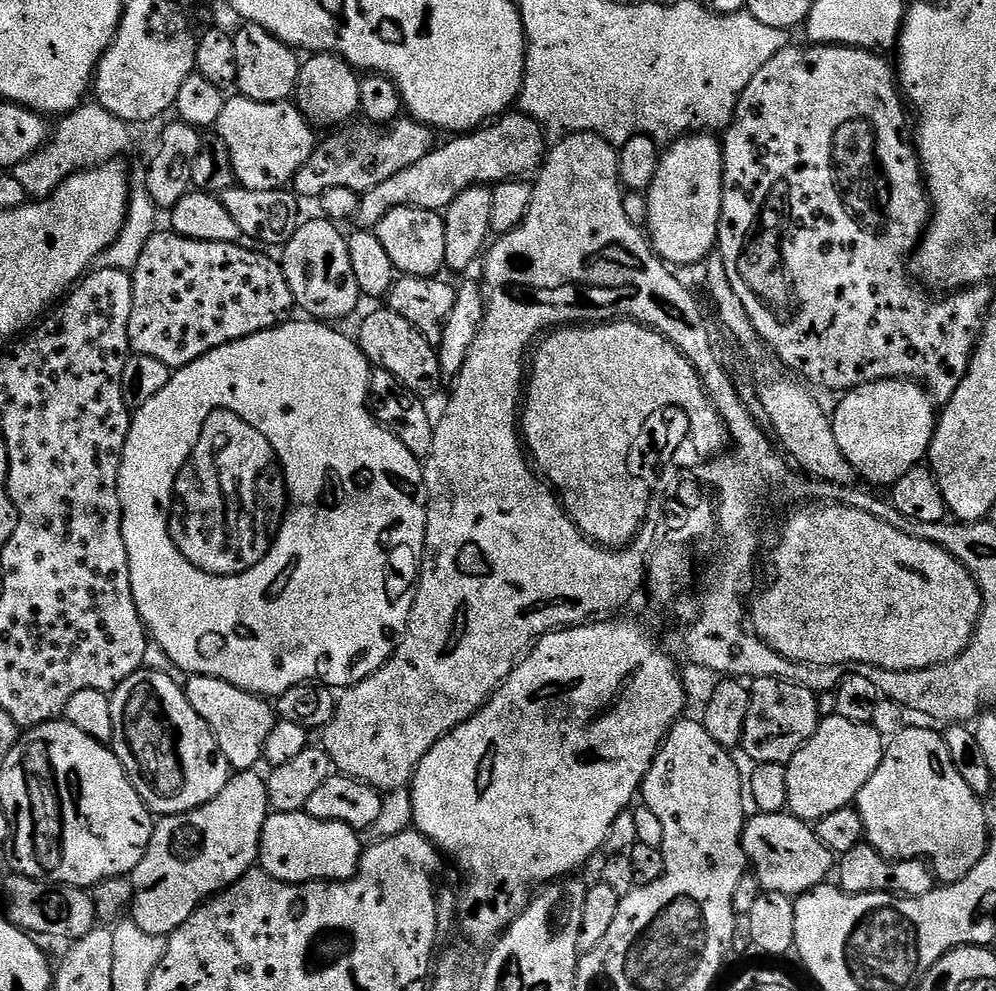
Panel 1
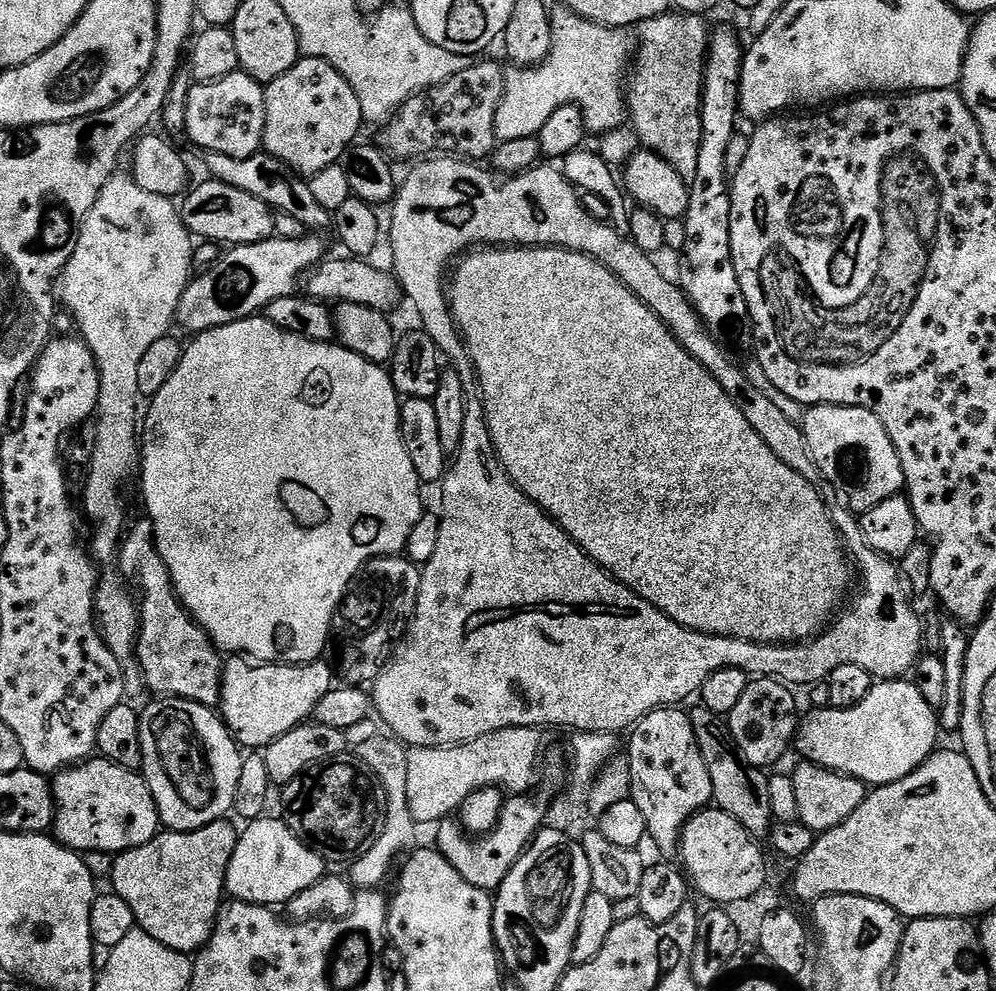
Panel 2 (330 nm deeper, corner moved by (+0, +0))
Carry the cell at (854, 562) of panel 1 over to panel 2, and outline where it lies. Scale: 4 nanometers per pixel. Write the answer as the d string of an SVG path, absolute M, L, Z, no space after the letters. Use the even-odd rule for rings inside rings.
M484 246L479 250L469 251L451 269L450 283L447 285L446 291L448 294L448 307L452 310L452 318L456 321L460 339L464 342L464 349L467 350L468 357L472 360L472 368L474 369L474 373L476 372L476 380L480 383L478 395L484 402L484 417L488 423L488 433L492 439L496 457L500 459L500 465L504 468L504 473L551 520L555 520L560 525L561 530L581 550L587 552L595 564L600 565L619 584L625 584L631 592L638 594L643 600L651 602L659 612L666 614L674 622L678 622L682 627L689 628L695 632L705 632L707 636L725 636L731 640L749 640L755 644L798 644L807 642L819 636L824 631L829 621L837 615L838 609L841 607L839 604L843 602L844 595L846 595L845 600L849 595L848 583L852 580L852 572L848 569L848 560L844 557L844 548L840 545L840 536L836 533L835 526L832 525L832 516L828 513L829 505L826 503L824 497L820 495L819 487L810 482L806 482L806 478L802 478L802 474L798 474L798 470L790 470L790 466L786 466L786 462L782 462L778 458L778 454L774 454L774 450L770 450L770 446L766 446L766 442L762 442L762 438L758 438L754 426L750 426L750 422L746 422L742 410L738 410L738 406L734 406L734 402L730 402L730 398L722 390L720 383L679 344L668 327L613 272L606 270L606 266L602 266L594 258L584 256L580 252L569 252L567 248Z

